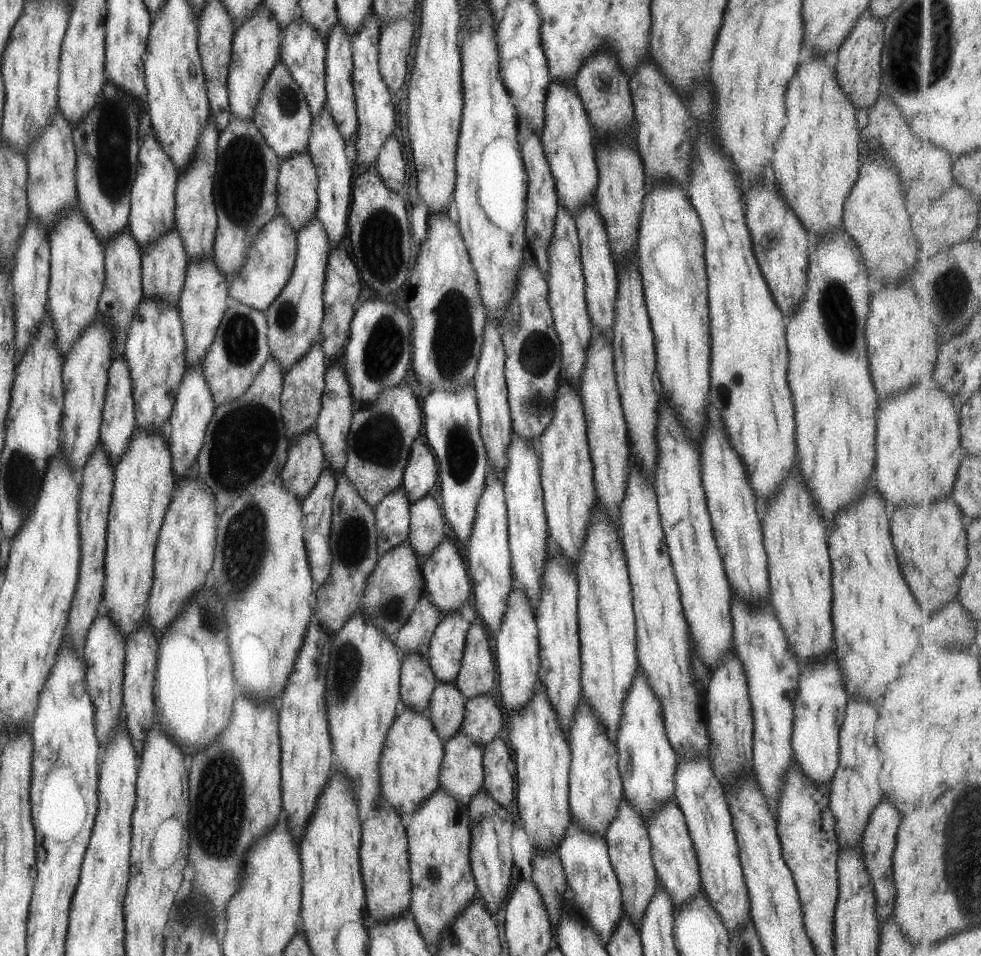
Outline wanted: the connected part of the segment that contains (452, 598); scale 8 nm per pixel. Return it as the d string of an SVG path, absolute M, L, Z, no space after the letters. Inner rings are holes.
M446 534L441 540L441 544L425 558L420 561L420 567L423 575L423 594L433 602L433 606L445 614L445 612L451 612L451 610L464 609L468 610L467 600L469 596L469 575L467 572L466 563L457 548L454 540L451 537L447 537Z

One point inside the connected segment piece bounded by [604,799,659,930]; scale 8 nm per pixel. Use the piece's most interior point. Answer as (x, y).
(628, 846)

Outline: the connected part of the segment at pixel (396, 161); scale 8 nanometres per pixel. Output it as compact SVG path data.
M389 136L383 142L383 148L379 150L379 154L374 160L374 169L377 170L381 182L389 190L397 192L397 190L403 188L403 182L405 182L407 176L406 168L399 142L393 136Z

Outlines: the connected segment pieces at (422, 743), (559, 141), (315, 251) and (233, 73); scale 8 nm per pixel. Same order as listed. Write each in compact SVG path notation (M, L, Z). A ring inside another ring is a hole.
M400 705L395 720L391 722L379 758L379 793L387 804L391 805L400 817L406 819L419 802L427 800L437 787L441 759L442 742L439 740L431 722L411 708Z
M561 80L549 81L543 110L545 116L539 140L543 146L545 160L549 164L549 172L553 176L557 204L565 206L571 214L575 214L579 204L583 204L593 194L597 182L593 144L591 144L592 126L589 126L587 112L577 96L574 85L565 84Z
M317 215L299 228L299 232L296 232L296 242L293 272L283 290L275 296L264 312L267 323L267 346L270 355L279 362L283 372L287 372L295 362L299 362L299 358L307 354L315 342L320 342L320 324L323 318L322 292L330 249L327 234L321 222L317 220Z
M262 4L257 6L257 10L247 20L243 20L234 29L231 58L226 78L228 106L233 118L252 120L255 106L259 102L261 88L263 88L271 68L277 64L280 37L281 31L277 22L273 20L271 12Z

